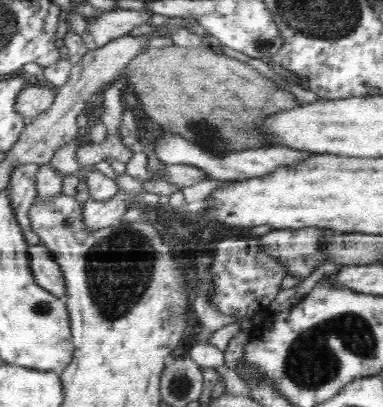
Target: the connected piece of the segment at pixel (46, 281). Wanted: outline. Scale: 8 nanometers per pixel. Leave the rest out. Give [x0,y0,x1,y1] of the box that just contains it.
[29,245,65,296]

